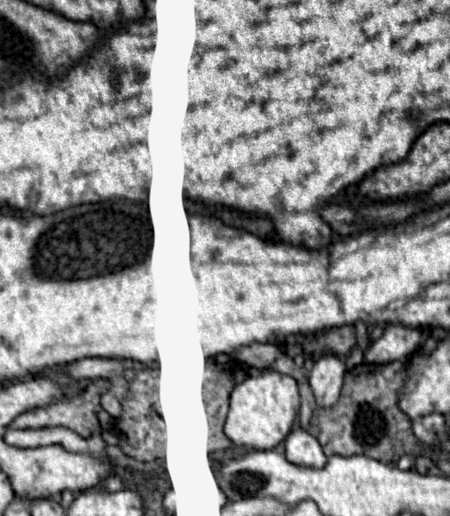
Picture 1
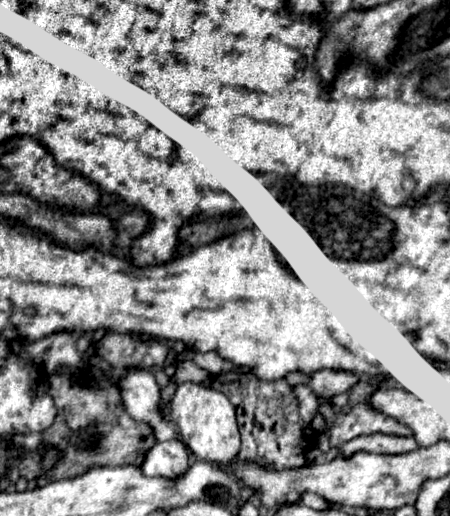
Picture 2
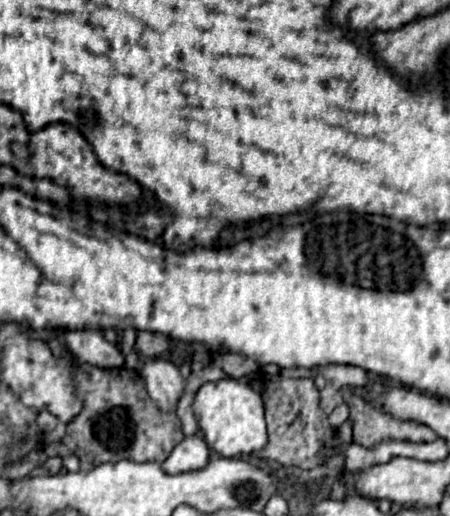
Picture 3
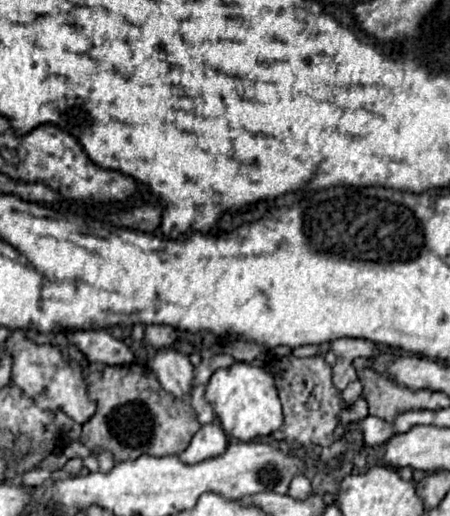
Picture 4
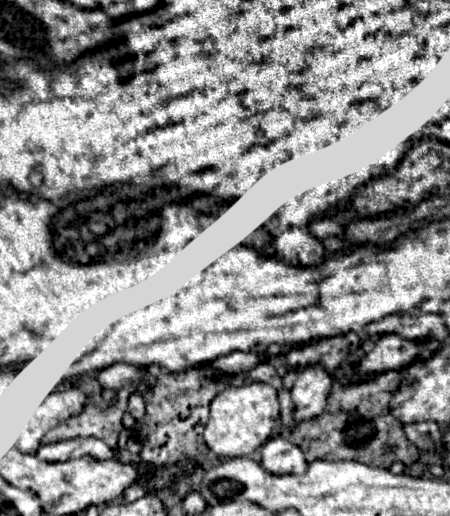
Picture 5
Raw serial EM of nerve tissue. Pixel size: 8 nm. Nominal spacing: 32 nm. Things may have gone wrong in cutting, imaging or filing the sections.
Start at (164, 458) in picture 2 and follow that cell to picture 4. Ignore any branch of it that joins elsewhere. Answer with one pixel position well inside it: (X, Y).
(210, 441)

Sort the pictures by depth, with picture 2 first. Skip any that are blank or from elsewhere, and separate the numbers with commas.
2, 5, 1, 3, 4

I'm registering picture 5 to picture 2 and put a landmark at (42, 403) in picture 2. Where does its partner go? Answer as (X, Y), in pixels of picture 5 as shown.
(401, 396)

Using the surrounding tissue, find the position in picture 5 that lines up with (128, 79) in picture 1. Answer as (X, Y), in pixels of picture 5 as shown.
(138, 67)

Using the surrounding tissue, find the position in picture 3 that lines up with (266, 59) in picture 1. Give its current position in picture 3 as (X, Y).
(236, 67)

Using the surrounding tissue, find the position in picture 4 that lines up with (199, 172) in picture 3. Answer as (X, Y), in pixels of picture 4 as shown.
(191, 160)

